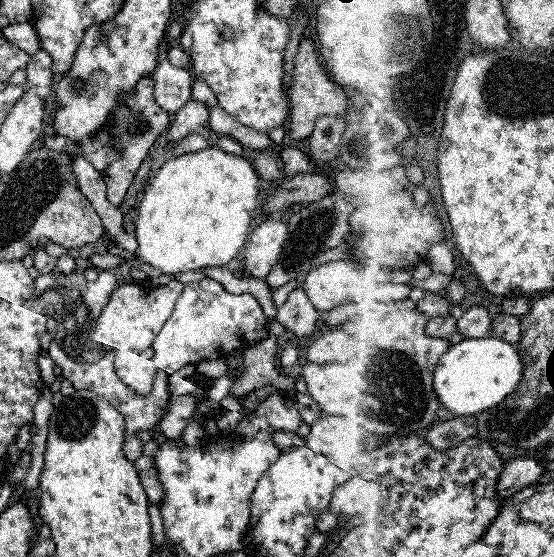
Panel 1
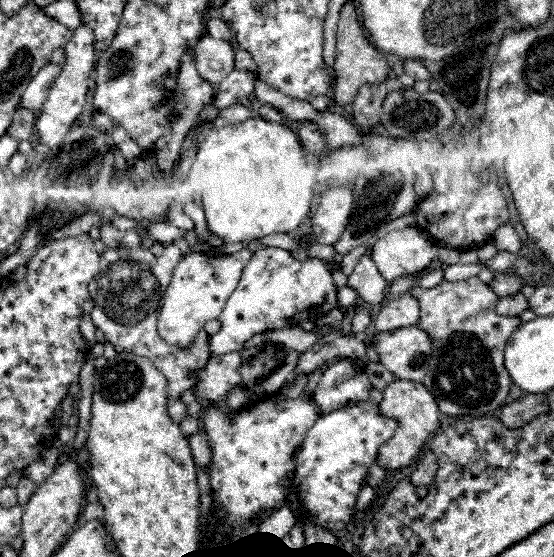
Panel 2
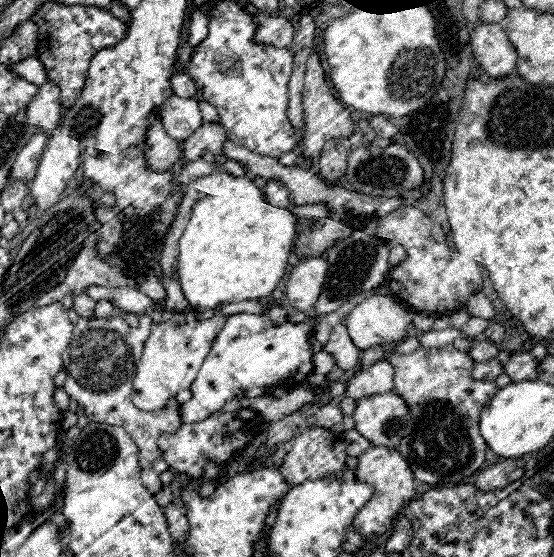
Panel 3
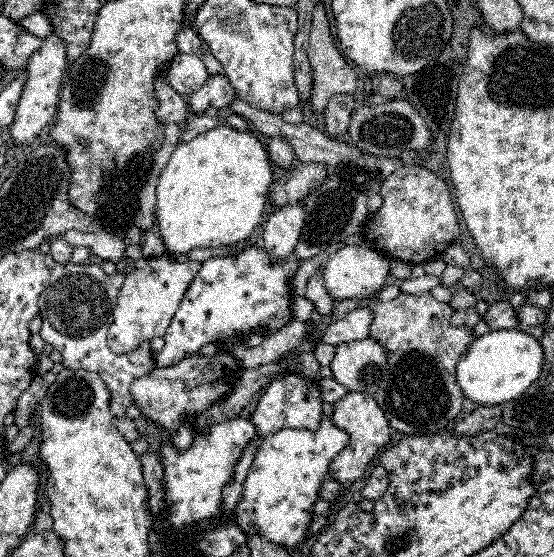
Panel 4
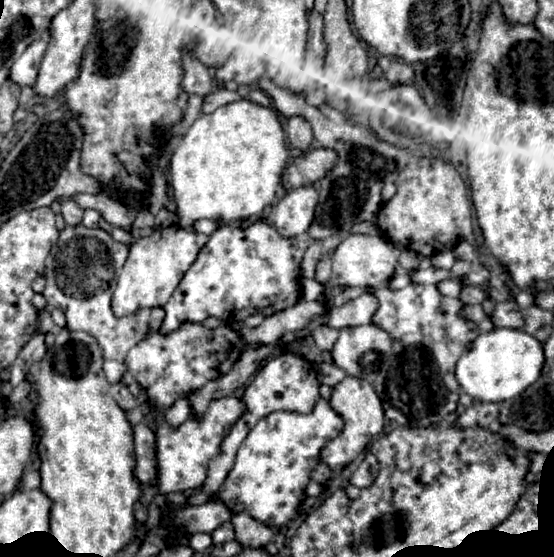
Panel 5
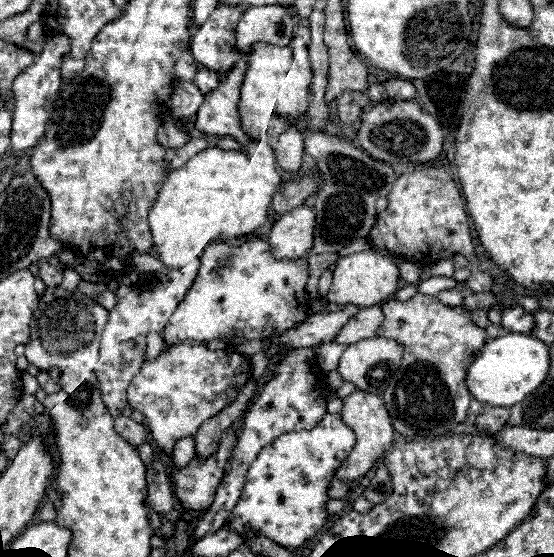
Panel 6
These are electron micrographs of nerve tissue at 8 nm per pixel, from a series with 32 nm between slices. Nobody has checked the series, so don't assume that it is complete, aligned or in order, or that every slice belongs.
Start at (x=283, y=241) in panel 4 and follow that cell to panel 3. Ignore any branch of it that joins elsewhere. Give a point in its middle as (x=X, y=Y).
(x=306, y=280)

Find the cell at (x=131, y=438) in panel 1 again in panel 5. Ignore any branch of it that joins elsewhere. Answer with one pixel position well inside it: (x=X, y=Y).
(x=120, y=393)

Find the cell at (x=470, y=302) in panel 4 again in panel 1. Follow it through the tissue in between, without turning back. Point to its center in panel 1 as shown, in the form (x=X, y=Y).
(x=434, y=304)

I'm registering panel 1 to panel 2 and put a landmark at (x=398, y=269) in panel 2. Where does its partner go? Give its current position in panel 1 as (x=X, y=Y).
(x=331, y=302)

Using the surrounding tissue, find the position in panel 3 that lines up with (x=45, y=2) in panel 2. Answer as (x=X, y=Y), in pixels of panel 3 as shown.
(x=10, y=60)

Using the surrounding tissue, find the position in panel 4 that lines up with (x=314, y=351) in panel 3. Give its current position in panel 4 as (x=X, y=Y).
(x=290, y=298)

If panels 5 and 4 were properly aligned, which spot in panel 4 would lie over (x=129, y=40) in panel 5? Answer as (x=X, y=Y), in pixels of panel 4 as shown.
(x=103, y=75)

